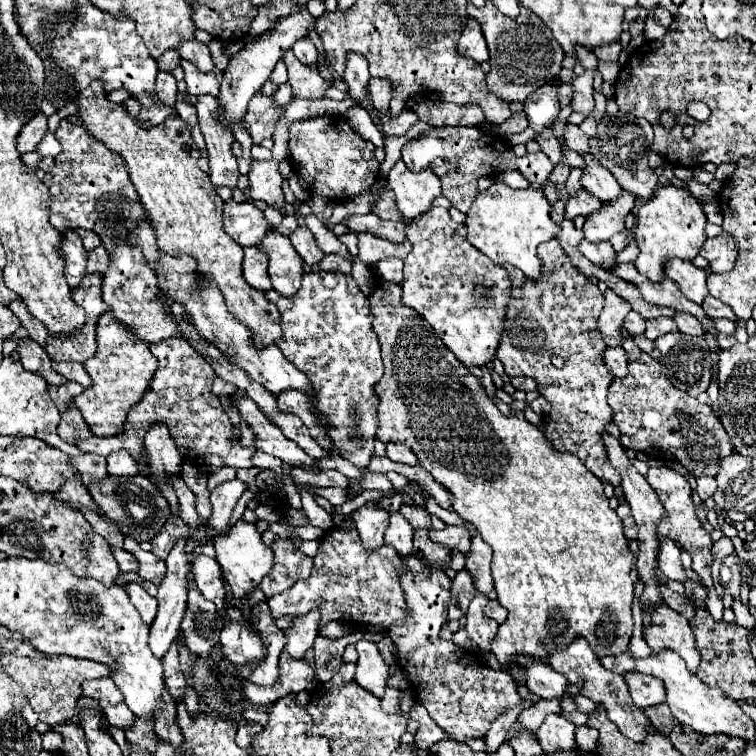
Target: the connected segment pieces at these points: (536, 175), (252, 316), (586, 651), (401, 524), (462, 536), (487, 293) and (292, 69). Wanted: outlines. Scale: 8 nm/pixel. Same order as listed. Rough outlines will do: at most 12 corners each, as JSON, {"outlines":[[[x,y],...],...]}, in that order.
{"outlines":[[[438,127],[402,147],[412,171],[430,169],[442,195],[468,213],[478,179],[516,169],[540,185],[544,153],[516,157],[478,127]],[[92,81],[72,101],[126,161],[158,247],[196,257],[256,347],[280,313],[242,279],[224,201],[178,115],[142,129]],[[586,639],[548,659],[580,695],[606,707],[626,737],[642,739],[652,723],[632,703],[622,675],[604,669]],[[392,511],[384,543],[412,553],[412,525]],[[466,527],[432,529],[430,539],[468,553]],[[432,207],[402,303],[464,365],[496,355],[510,279]],[[290,49],[282,59],[294,97],[322,99],[330,83]]]}

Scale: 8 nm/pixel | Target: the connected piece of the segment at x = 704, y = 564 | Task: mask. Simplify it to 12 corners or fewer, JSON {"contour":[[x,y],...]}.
{"contour":[[650,467],[646,481],[664,505],[660,535],[692,555],[706,607],[722,619],[712,539],[696,517],[684,475]]}

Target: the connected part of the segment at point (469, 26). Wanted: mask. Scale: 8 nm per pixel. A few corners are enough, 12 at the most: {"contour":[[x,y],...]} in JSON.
{"contour":[[476,19],[466,21],[458,53],[488,61],[486,39]]}

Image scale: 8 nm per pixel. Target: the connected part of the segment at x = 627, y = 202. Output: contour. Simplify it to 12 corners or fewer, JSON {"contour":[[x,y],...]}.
{"contour":[[636,195],[602,203],[586,217],[584,237],[608,241],[624,231],[624,217],[634,209]]}

